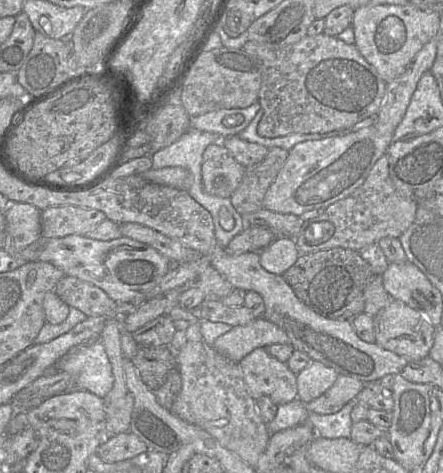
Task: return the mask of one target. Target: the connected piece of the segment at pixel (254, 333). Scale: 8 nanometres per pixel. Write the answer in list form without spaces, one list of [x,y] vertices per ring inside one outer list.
[[[257,318],[249,324],[232,327],[213,344],[213,348],[233,362],[239,363],[256,348],[272,344],[290,344],[286,333],[265,318]]]

